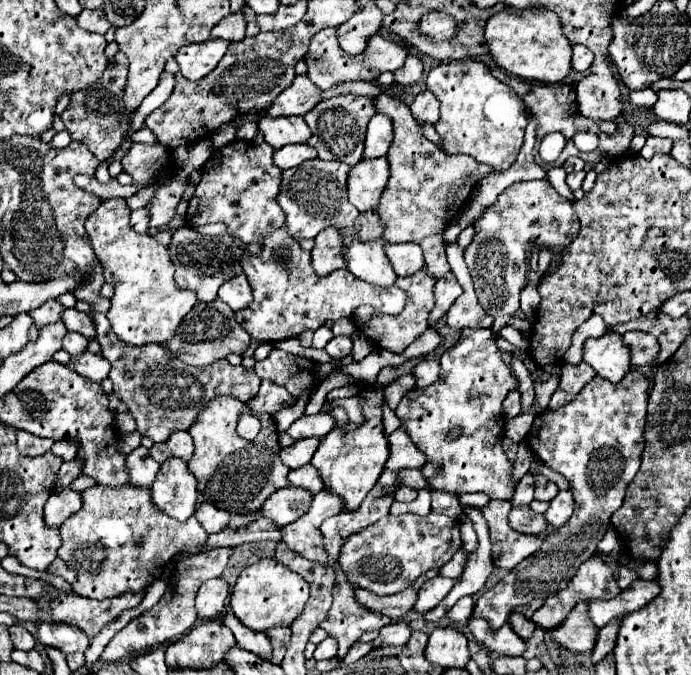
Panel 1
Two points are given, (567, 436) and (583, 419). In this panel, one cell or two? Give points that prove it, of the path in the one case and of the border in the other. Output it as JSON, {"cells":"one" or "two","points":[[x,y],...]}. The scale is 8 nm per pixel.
{"cells":"one","points":[[571,422]]}

